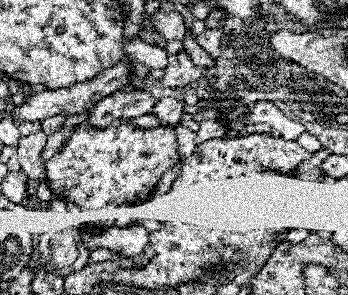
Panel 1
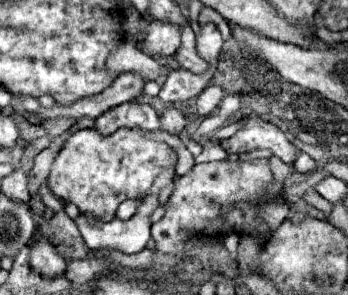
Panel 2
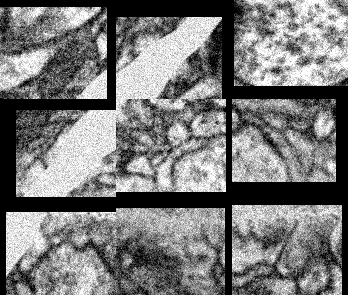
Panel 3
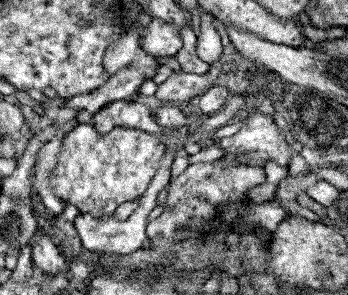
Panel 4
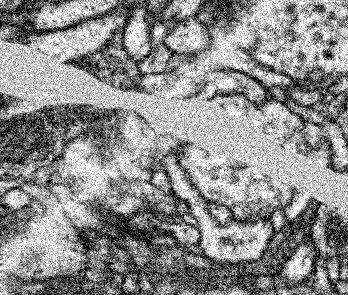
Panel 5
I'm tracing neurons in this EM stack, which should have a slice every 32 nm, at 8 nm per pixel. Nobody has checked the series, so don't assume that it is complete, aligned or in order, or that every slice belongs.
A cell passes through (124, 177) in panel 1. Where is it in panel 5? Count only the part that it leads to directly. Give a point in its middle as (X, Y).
(254, 176)

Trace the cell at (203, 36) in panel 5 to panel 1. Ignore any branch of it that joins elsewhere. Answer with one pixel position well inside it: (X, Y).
(169, 23)

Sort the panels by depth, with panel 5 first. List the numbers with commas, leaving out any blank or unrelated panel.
5, 4, 2, 3, 1

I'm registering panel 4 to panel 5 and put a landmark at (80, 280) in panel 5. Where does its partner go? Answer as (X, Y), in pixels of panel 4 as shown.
(278, 284)

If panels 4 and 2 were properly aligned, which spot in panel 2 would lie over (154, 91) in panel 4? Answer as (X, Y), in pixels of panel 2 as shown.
(157, 91)

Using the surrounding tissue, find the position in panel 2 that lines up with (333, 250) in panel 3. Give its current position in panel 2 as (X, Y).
(27, 236)

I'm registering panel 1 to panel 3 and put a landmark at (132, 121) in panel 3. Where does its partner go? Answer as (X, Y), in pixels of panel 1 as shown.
(218, 91)

